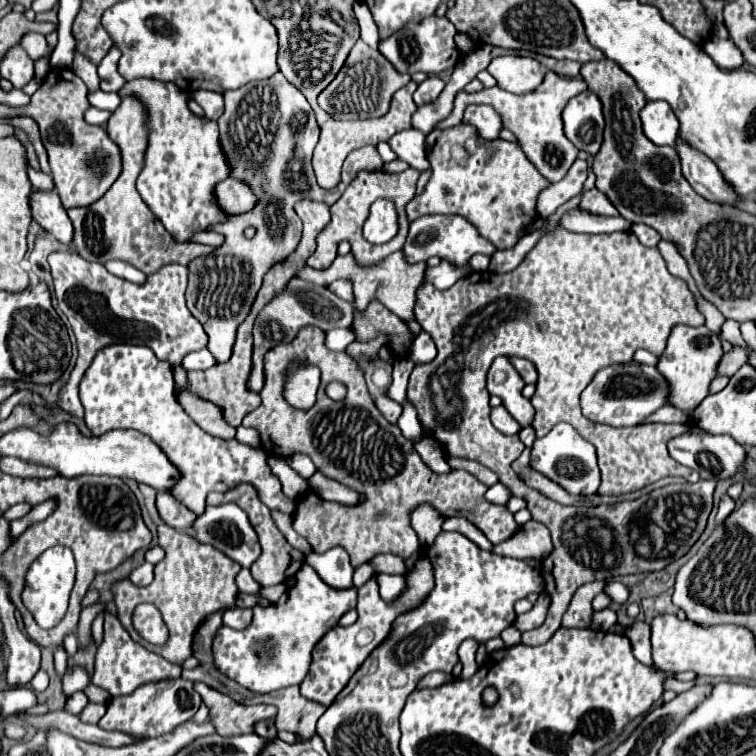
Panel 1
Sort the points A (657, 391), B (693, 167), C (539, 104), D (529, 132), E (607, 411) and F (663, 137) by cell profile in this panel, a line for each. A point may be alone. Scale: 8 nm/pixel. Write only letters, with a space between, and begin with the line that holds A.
A E
B
C D
F

